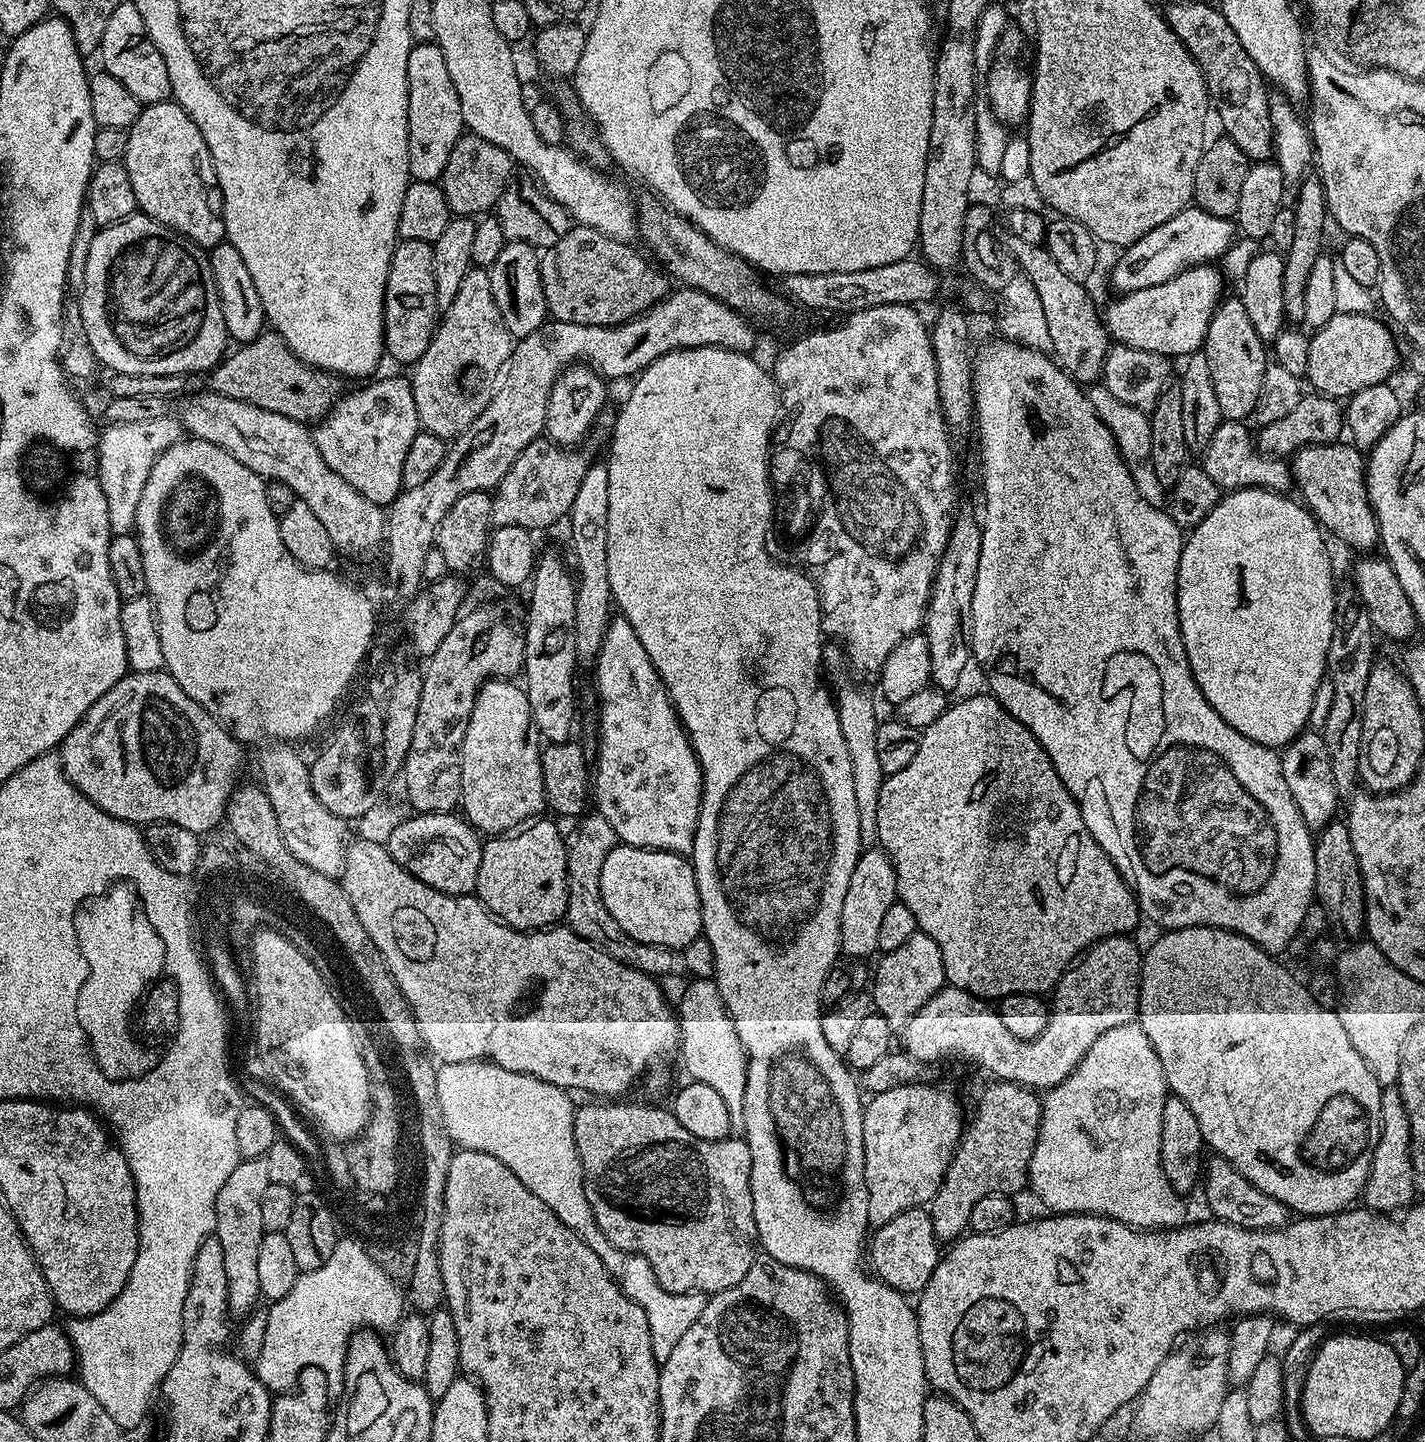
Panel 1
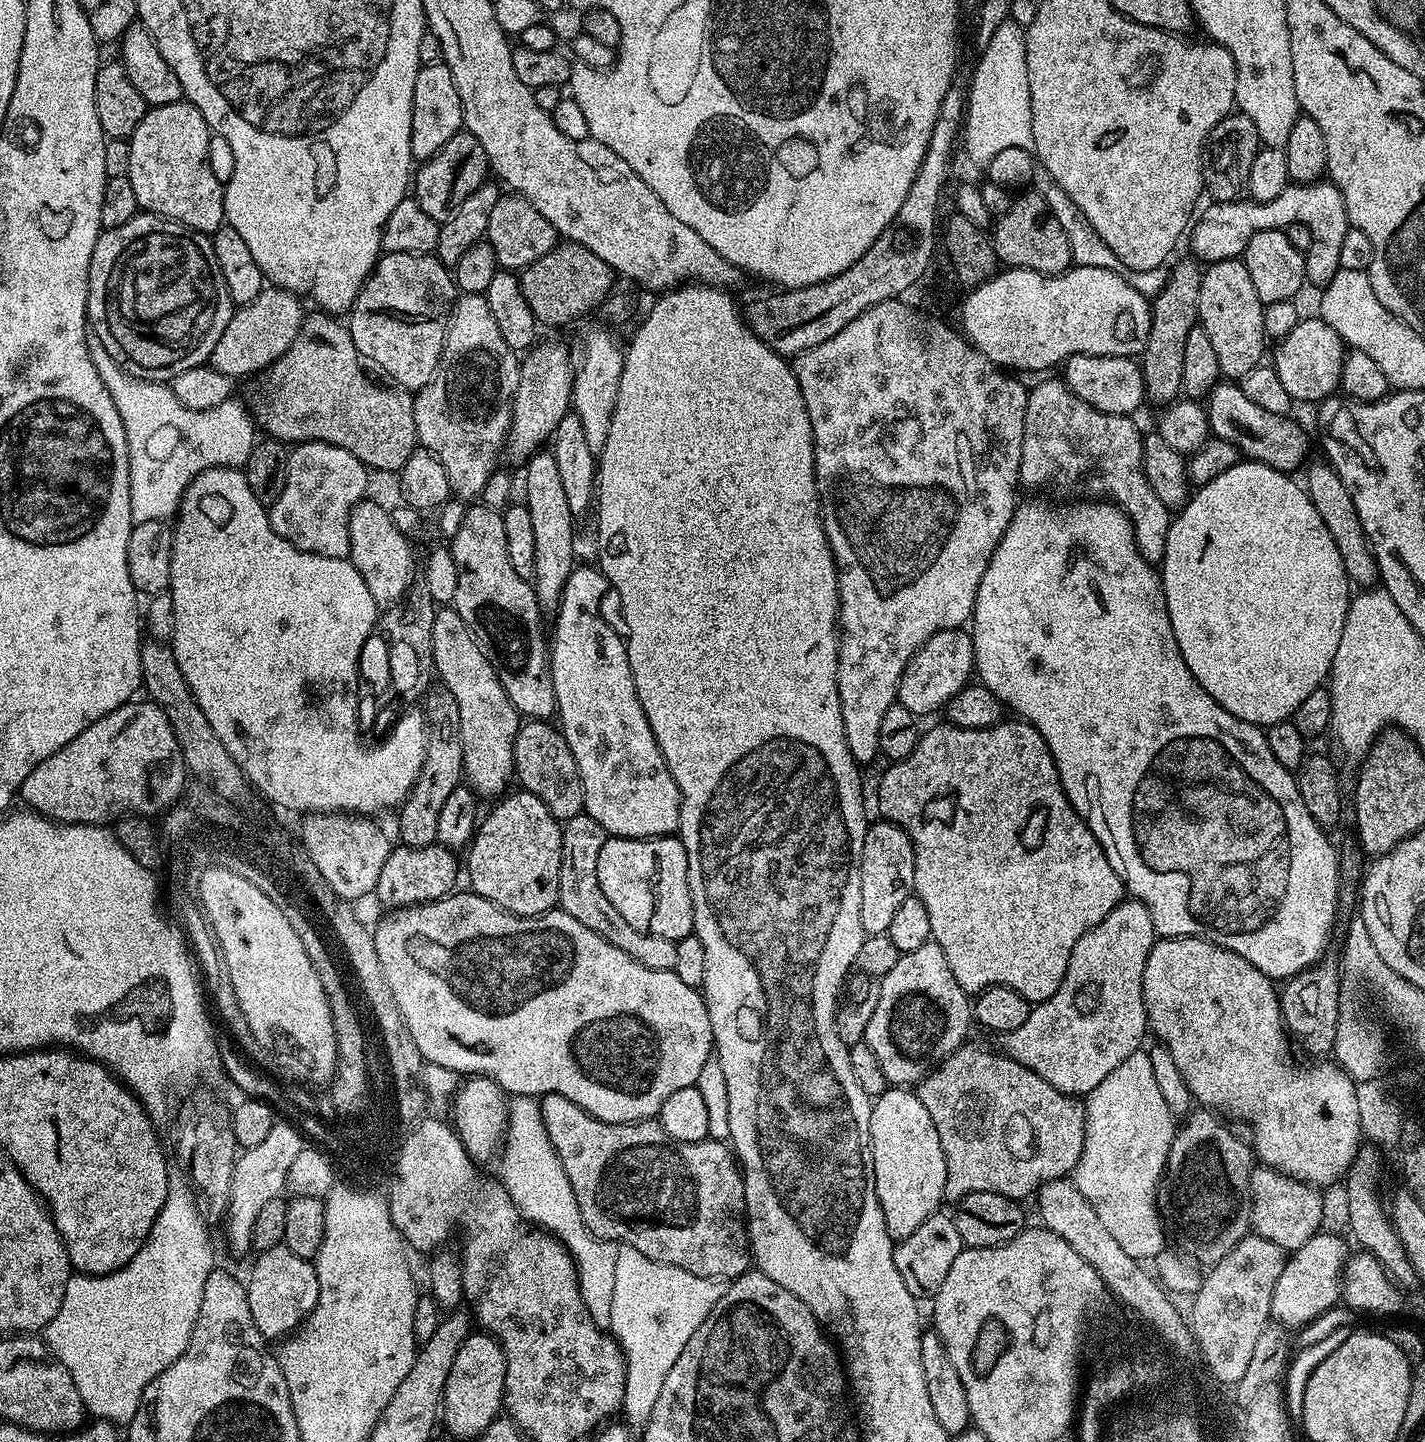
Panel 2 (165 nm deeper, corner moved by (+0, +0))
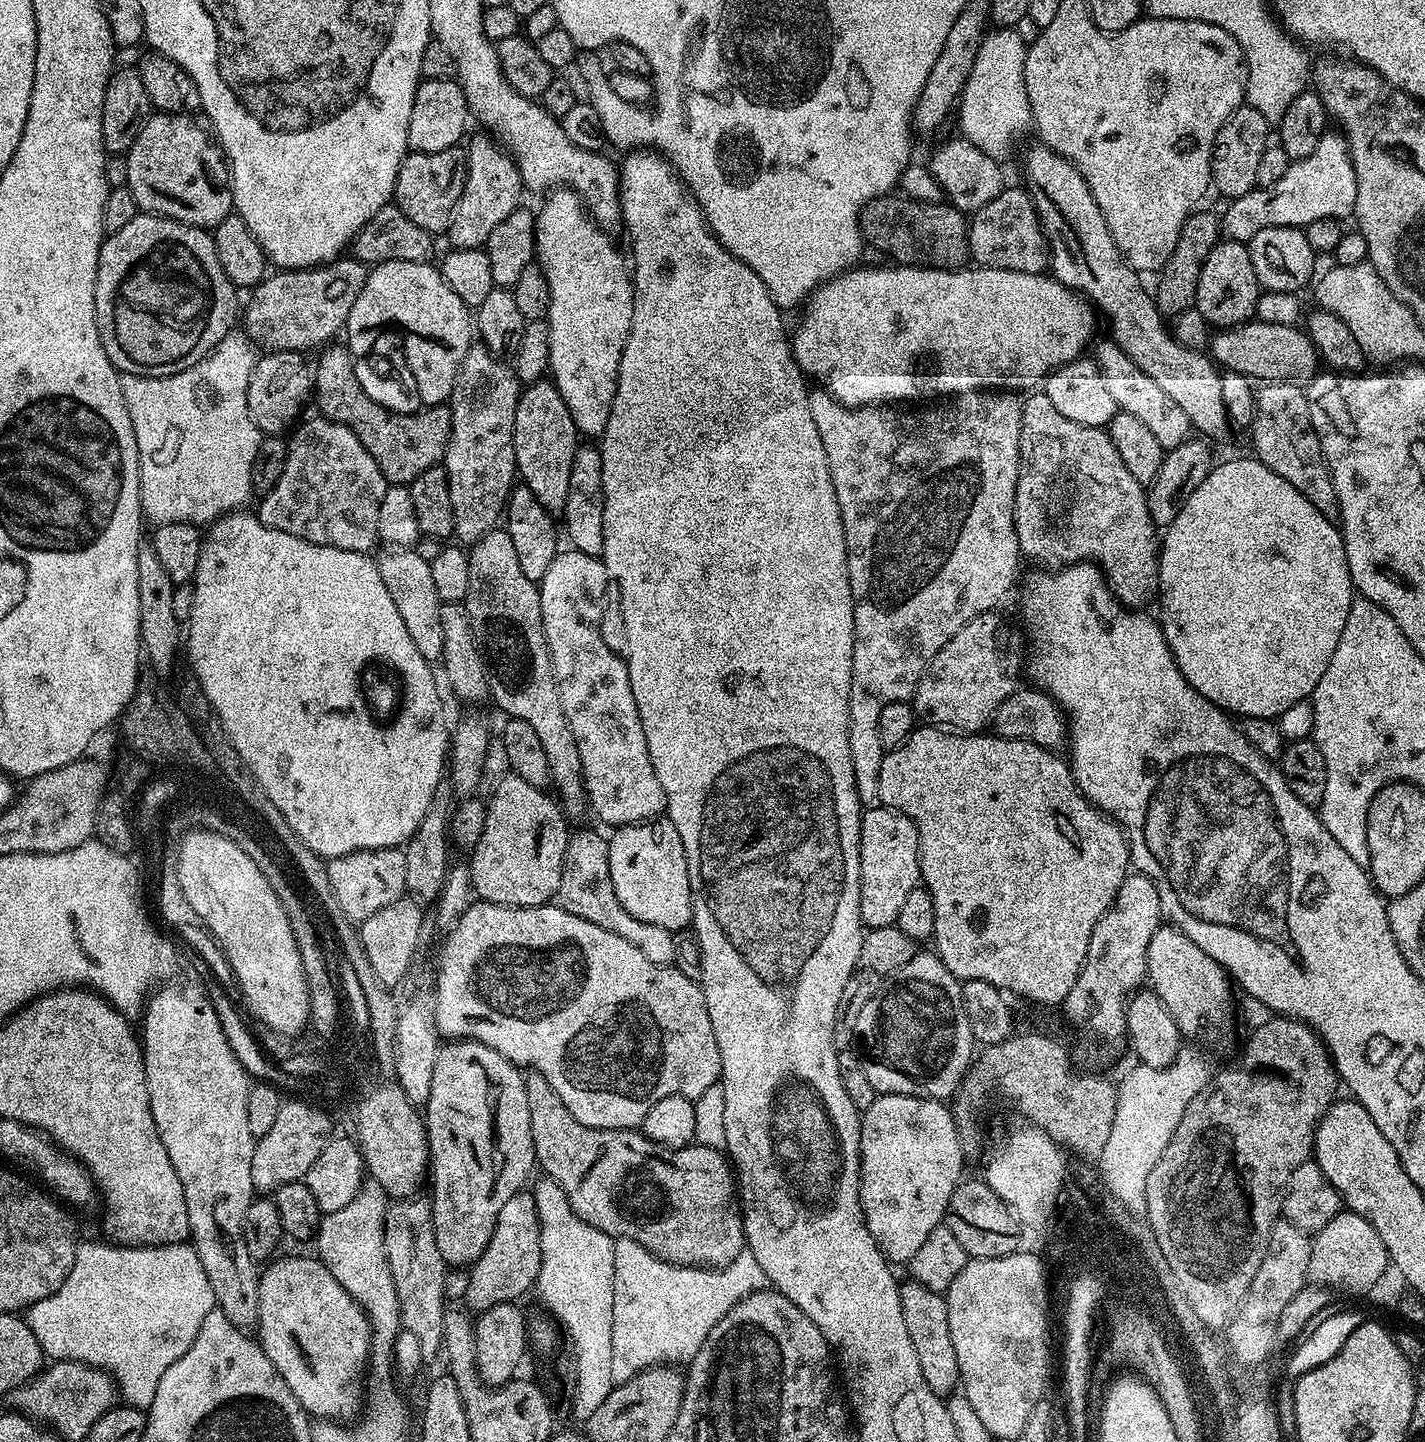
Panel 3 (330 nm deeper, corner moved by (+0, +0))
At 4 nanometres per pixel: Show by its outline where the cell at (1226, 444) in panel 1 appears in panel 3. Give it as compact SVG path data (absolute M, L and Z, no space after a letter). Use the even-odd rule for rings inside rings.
M1111 338L1098 340L1095 341L1097 344L1094 359L1097 366L1100 367L1102 378L1106 378L1106 386L1110 389L1110 395L1114 397L1117 409L1135 414L1152 431L1154 438L1158 438L1158 442L1165 450L1189 439L1190 433L1193 431L1192 423L1190 418L1186 418L1186 413L1174 403L1174 398L1168 397L1158 387L1158 382L1154 382L1154 378L1150 378L1150 374L1142 374L1142 370L1138 370L1138 366L1134 366L1132 359L1116 345L1115 340Z

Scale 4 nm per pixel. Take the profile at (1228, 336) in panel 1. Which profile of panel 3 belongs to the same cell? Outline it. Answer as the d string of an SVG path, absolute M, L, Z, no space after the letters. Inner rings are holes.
M1221 239L1213 246L1206 262L1202 266L1202 278L1198 278L1195 307L1208 320L1209 325L1217 329L1234 328L1237 324L1247 324L1256 315L1256 303L1261 294L1261 286L1254 274L1254 262L1250 262L1247 243L1239 240Z

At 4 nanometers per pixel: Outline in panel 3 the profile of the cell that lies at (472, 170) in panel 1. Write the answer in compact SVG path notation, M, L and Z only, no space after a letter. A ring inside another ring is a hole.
M463 147L438 150L438 154L409 151L398 170L394 203L410 222L422 226L422 230L433 234L447 233L467 173L468 158Z

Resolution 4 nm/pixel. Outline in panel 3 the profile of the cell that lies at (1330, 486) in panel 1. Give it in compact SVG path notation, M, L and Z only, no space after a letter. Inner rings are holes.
M1033 142L1024 152L1024 176L1028 179L1026 191L1032 197L1048 239L1051 275L1059 284L1087 297L1097 313L1103 316L1104 312L1105 318L1112 323L1111 339L1132 359L1134 366L1142 370L1142 374L1150 374L1150 378L1158 382L1158 387L1168 397L1174 398L1174 403L1186 413L1186 418L1190 418L1193 429L1201 437L1209 441L1222 439L1228 428L1230 429L1230 421L1226 402L1222 398L1221 373L1217 365L1203 351L1182 346L1170 335L1169 325L1168 328L1164 325L1167 324L1165 317L1157 310L1154 297L1146 294L1146 290L1140 285L1140 273L1131 268L1120 253L1120 248L1106 226L1106 218L1102 218L1102 210L1098 210L1098 202L1094 202L1094 198L1088 193L1088 187L1079 170L1045 144Z

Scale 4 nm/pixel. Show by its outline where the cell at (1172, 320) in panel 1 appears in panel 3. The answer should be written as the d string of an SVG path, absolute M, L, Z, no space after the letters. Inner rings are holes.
M853 266L846 272L841 272L840 275L829 280L828 283L820 285L811 296L808 297L806 303L803 305L802 311L804 313L800 316L800 325L796 328L796 333L793 331L790 336L790 343L792 345L792 356L796 360L801 372L805 377L813 378L817 376L820 379L819 387L825 392L835 398L839 404L844 404L848 408L866 408L869 406L880 406L885 402L900 402L896 400L928 400L924 402L932 402L935 396L949 396L955 398L962 392L979 392L981 390L1021 390L1020 388L1028 388L1024 390L1032 390L1037 387L1047 377L1049 372L1060 368L1064 364L1070 363L1072 360L1081 359L1084 348L1084 343L1088 339L1093 339L1092 331L1096 328L1097 313L1094 311L1091 303L1085 302L1077 293L1068 288L1064 284L1059 284L1055 278L1048 274L1026 274L1025 272L1015 272L1014 270L1002 270L1001 268L981 268L979 266L965 266L959 270L947 272L941 268L918 268L915 266L888 266L892 268L860 268L861 266Z

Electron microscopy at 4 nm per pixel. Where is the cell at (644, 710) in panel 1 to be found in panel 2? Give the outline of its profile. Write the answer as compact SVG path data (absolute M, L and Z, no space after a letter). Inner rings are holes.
M573 567L570 578L564 587L564 593L560 599L560 606L554 613L556 625L550 628L550 671L552 673L552 685L556 695L556 716L558 717L558 727L564 733L566 742L574 754L574 762L578 762L578 774L582 778L582 790L584 791L584 812L609 837L625 836L631 840L655 840L657 836L670 836L679 829L680 826L680 791L662 758L662 750L650 730L650 722L646 722L646 714L642 710L642 702L638 702L638 694L634 690L634 678L630 670L630 658L628 657L628 646L623 635L620 636L604 621L604 616L600 613L600 603L604 600L604 595L609 595L610 585L608 579L599 567L580 568Z

